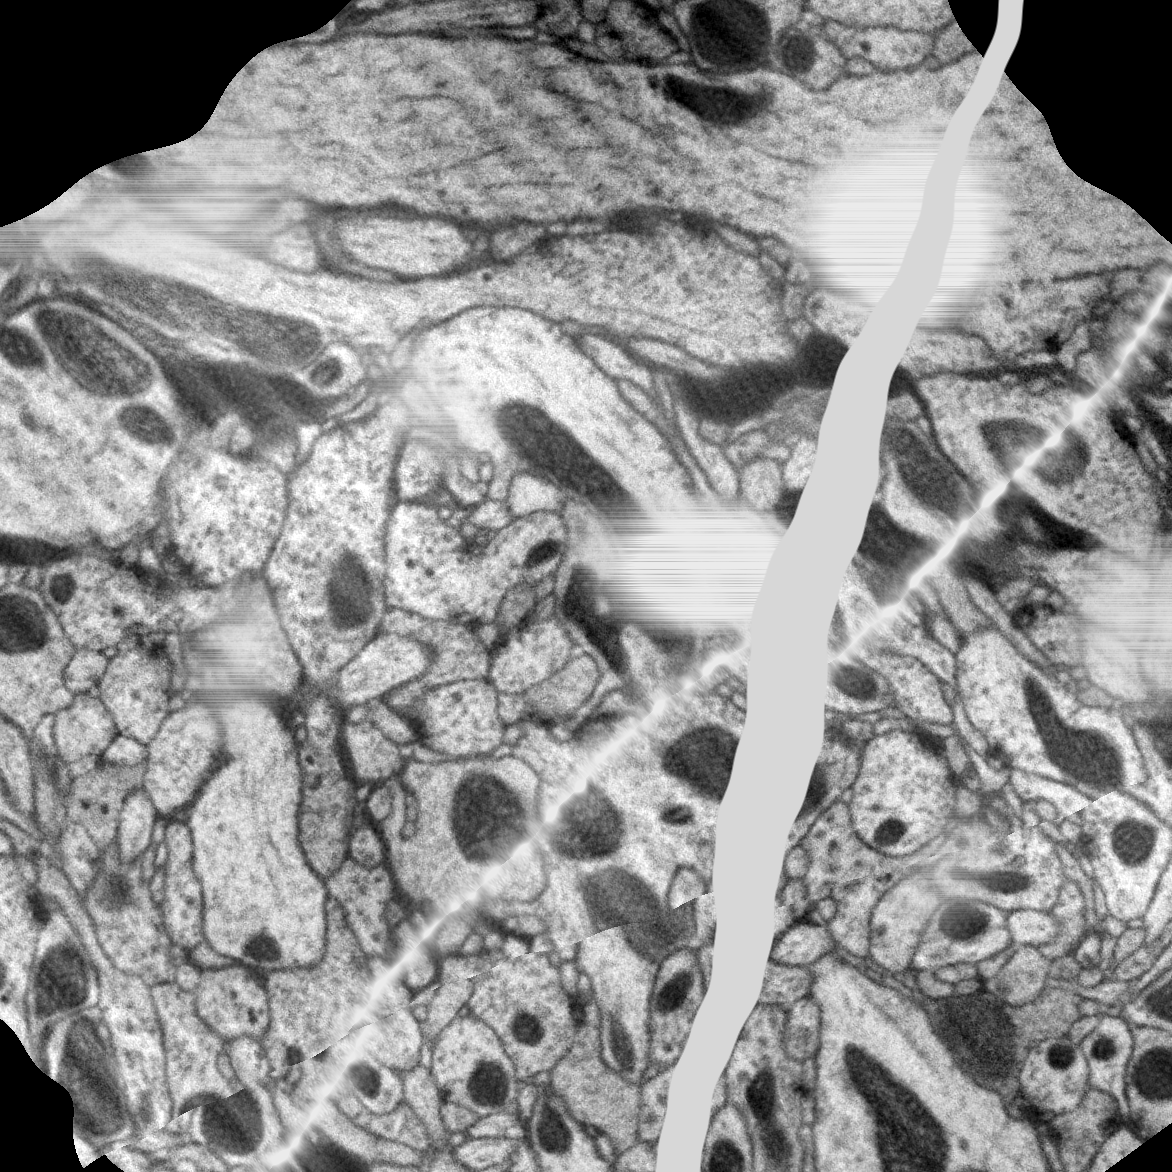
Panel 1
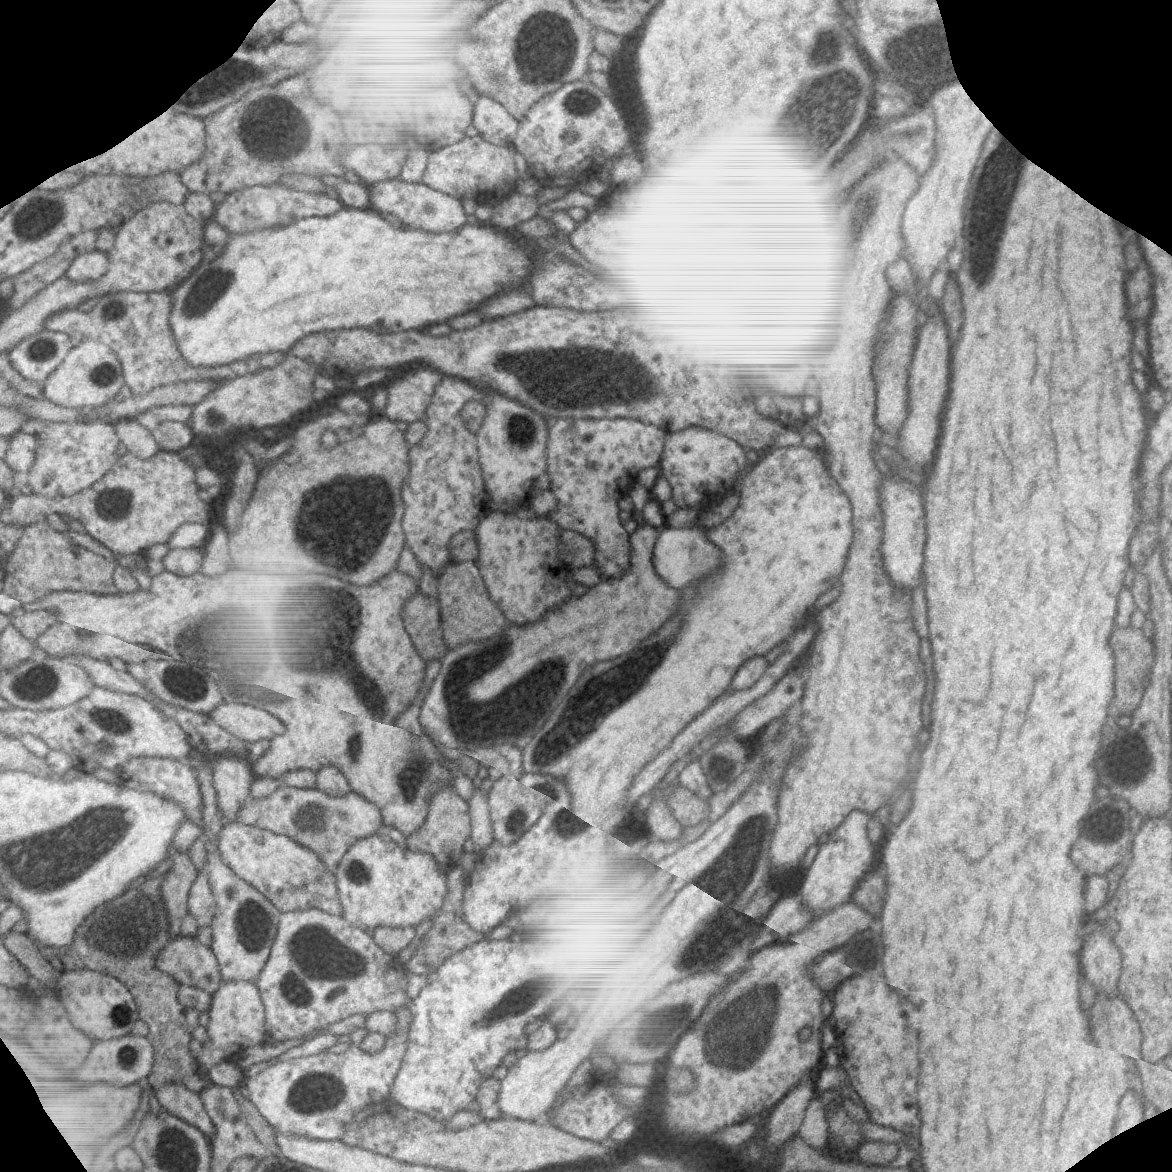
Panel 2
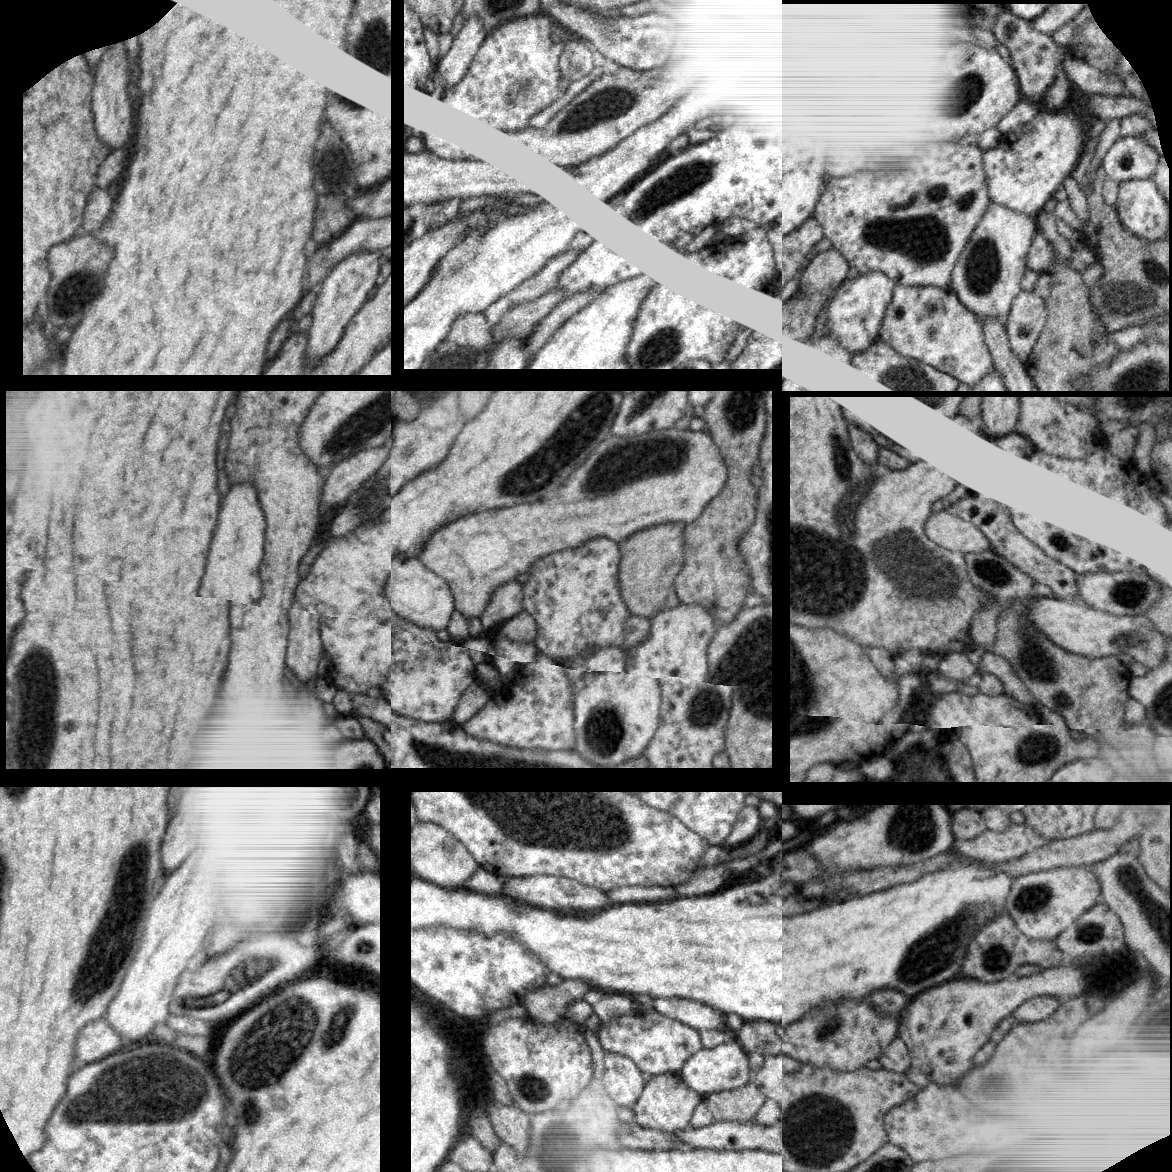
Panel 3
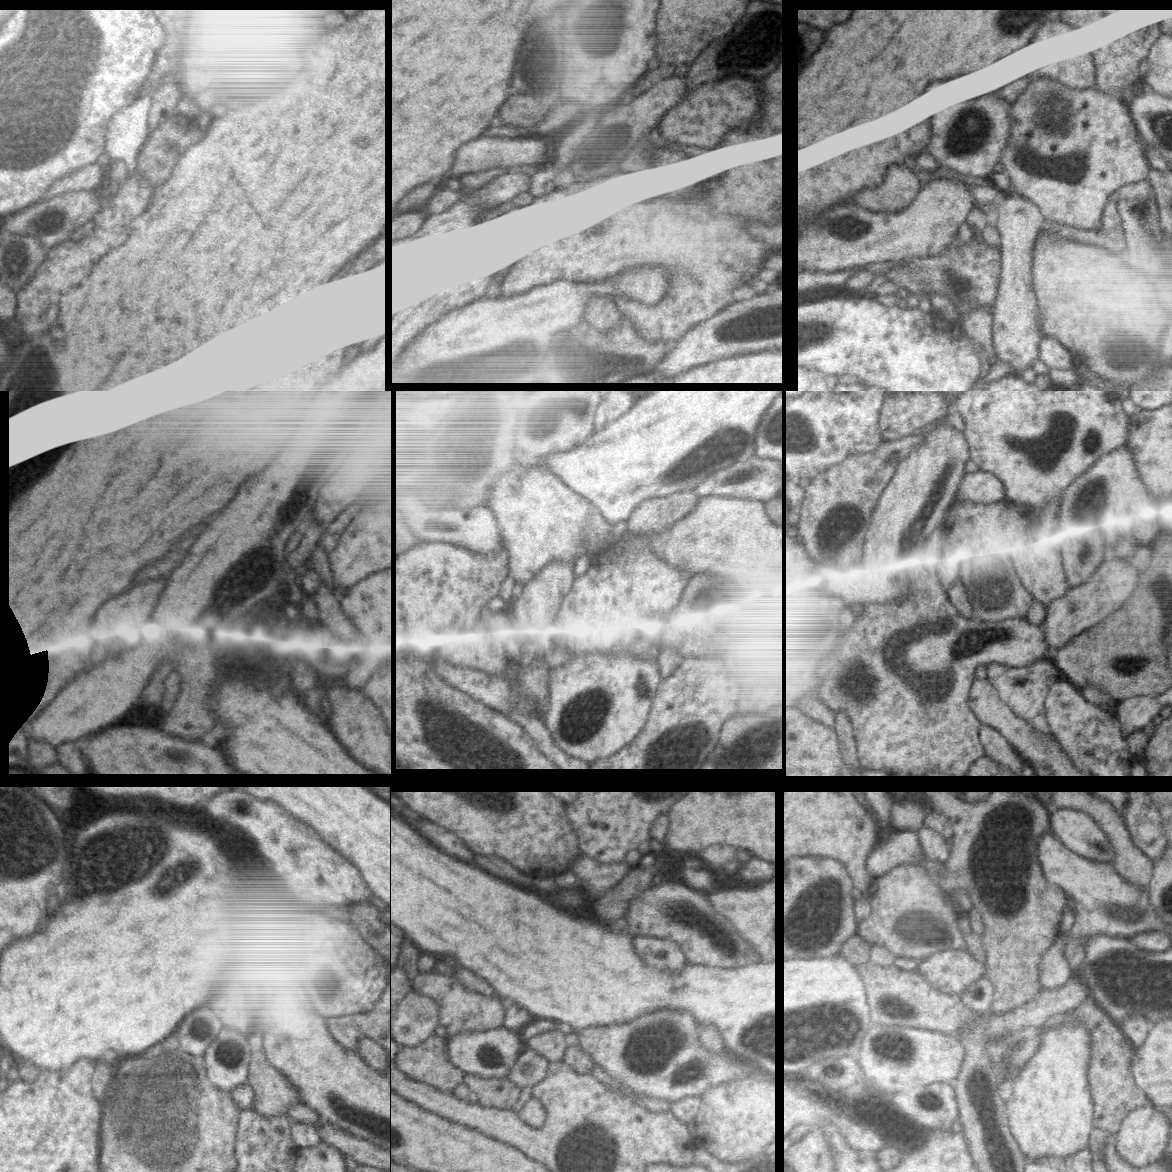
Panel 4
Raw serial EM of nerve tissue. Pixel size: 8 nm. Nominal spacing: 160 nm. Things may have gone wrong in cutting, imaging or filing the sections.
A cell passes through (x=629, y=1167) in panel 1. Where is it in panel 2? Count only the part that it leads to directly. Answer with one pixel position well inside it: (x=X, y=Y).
(x=14, y=649)

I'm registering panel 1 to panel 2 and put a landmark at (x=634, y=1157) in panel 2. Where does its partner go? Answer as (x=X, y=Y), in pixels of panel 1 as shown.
(x=1171, y=550)

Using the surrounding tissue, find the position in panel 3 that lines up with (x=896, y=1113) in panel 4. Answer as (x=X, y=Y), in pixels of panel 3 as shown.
(x=1079, y=960)

